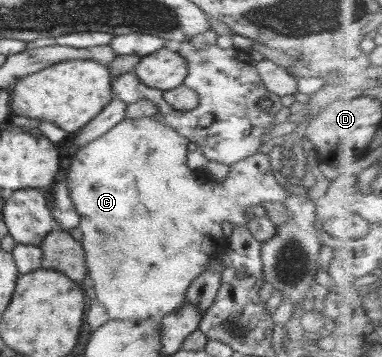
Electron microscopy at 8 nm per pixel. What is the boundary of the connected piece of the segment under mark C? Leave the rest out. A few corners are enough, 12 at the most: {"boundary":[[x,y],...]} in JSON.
{"boundary":[[134,118],[68,172],[87,278],[112,321],[159,320],[222,222],[286,202],[268,154],[223,182]]}

